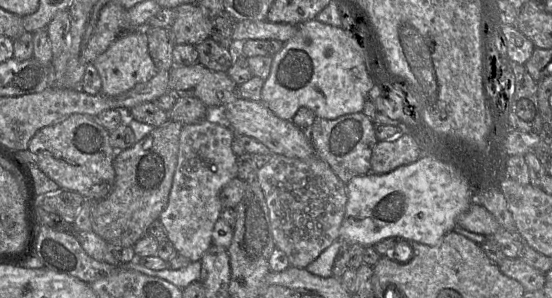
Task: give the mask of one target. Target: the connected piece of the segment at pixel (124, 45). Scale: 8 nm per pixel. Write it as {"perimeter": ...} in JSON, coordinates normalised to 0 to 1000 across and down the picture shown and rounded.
{"perimeter":[[[261,97],[221,114],[168,211],[185,268],[185,315],[192,322],[219,319],[250,282],[272,272],[288,238],[270,181],[268,128]]]}

